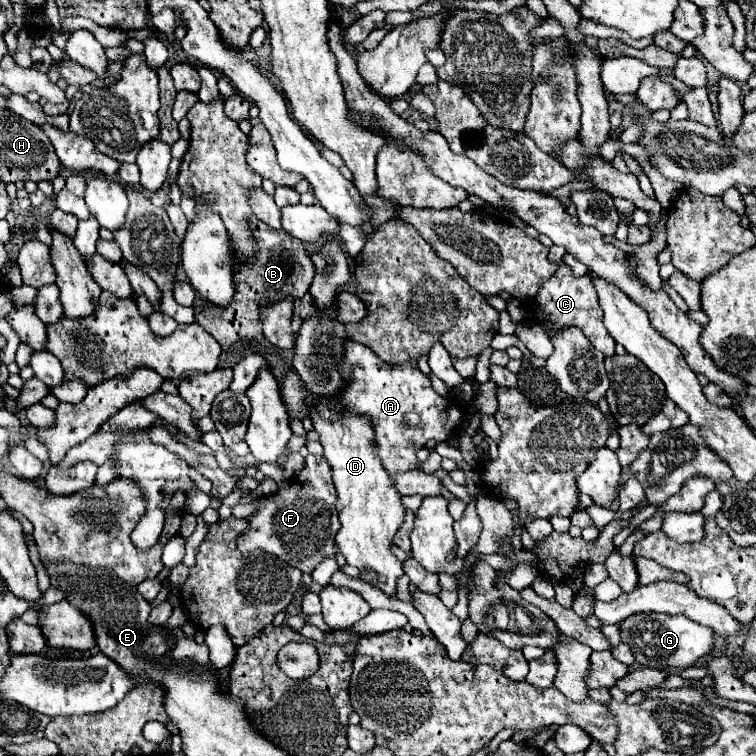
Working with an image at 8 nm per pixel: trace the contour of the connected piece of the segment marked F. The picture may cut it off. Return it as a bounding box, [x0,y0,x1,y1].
[238,454,340,574]

